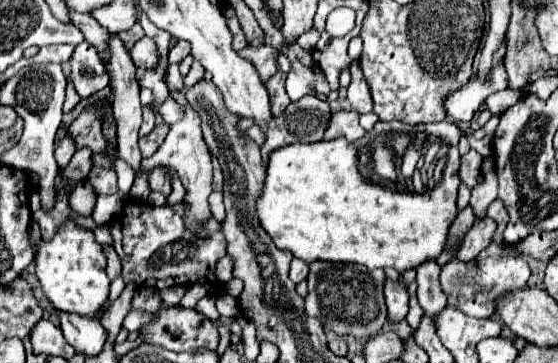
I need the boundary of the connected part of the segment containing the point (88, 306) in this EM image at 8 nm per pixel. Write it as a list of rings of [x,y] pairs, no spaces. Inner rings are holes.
[[[66,222],[50,242],[38,244],[36,276],[54,308],[88,318],[96,316],[110,294],[110,278],[106,274],[102,246],[94,240],[92,230],[84,230],[72,222]]]

